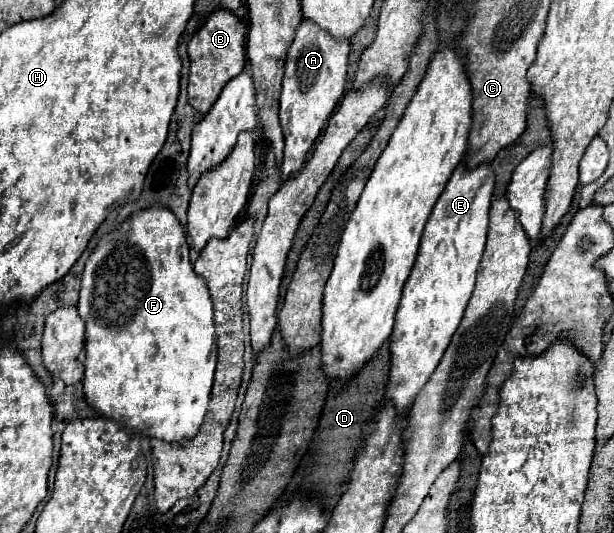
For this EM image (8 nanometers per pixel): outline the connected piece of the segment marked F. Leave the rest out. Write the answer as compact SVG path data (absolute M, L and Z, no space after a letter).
M148 208L144 212L132 214L118 230L106 234L100 238L98 246L94 248L92 256L86 262L84 276L82 276L82 288L80 288L80 300L78 300L78 314L86 322L86 340L84 340L84 398L90 408L100 412L106 418L112 418L114 422L132 428L148 438L158 438L164 442L188 442L192 440L204 420L204 414L208 410L214 370L216 370L216 328L212 320L212 302L206 288L206 280L200 278L192 270L192 262L188 256L188 242L184 228L176 220L176 216L166 208Z

